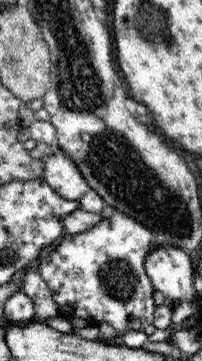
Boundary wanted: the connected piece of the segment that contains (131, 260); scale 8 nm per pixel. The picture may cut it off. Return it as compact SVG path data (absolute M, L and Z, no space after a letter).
M114 213L109 218L103 218L99 223L97 223L97 225L93 225L93 227L91 227L89 231L85 231L85 233L71 235L63 231L63 235L61 235L61 237L61 243L53 249L52 253L47 258L40 259L38 266L38 272L47 283L49 290L53 293L53 300L55 300L55 303L59 305L59 316L67 319L79 317L79 319L85 319L97 325L108 323L111 327L116 329L118 335L124 335L128 331L141 331L154 321L155 303L153 302L153 294L156 290L154 289L149 276L147 276L147 270L145 270L145 259L149 257L151 249L157 249L157 245L162 245L162 243L157 242L157 238L153 236L153 232L151 232L151 230L148 230L145 225L123 213Z

